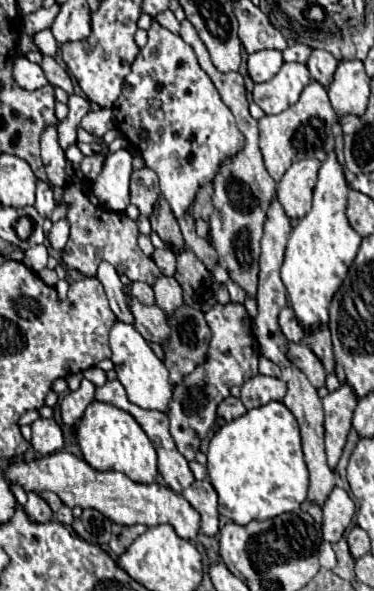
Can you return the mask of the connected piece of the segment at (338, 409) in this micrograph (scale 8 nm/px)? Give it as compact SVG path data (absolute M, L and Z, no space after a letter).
M340 384L340 388L330 392L322 402L326 412L326 420L324 420L326 454L328 454L328 464L334 470L338 464L338 458L342 456L346 436L352 428L352 412L358 400L350 384Z

